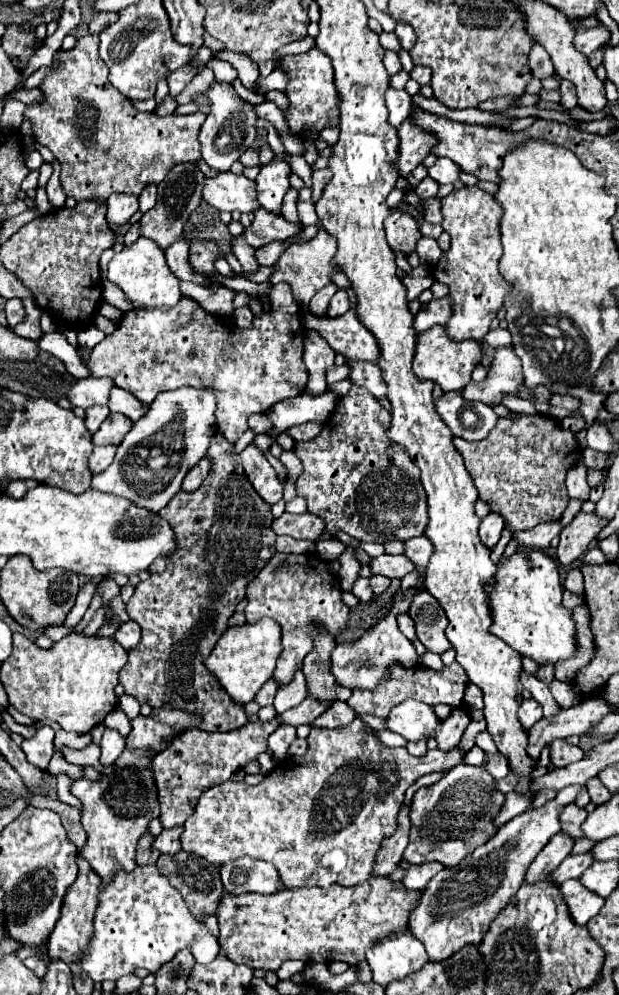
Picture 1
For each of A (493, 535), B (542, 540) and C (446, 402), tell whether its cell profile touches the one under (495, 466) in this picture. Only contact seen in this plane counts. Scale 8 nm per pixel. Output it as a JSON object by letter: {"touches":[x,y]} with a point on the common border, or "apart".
{"A":{"touches":[499,515]},"B":{"touches":[537,524]},"C":{"touches":[477,440]}}

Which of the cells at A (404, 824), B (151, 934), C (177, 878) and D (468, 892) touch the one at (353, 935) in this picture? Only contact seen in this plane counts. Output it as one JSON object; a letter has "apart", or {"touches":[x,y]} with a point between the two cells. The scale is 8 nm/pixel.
{"A":{"touches":[379,876]},"B":{"touches":[218,945]},"C":{"touches":[219,902]},"D":{"touches":[411,910]}}

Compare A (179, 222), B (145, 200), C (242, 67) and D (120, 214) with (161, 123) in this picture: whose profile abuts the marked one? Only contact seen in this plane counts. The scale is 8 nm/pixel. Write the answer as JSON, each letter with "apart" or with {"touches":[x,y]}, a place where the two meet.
{"A":{"touches":[172,168]},"B":{"touches":[147,186]},"C":"apart","D":{"touches":[121,192]}}

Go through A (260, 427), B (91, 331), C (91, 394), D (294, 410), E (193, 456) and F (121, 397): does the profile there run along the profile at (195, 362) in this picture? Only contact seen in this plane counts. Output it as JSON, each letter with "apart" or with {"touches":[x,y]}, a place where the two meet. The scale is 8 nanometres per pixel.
{"A":{"touches":[252,414]},"B":{"touches":[99,342]},"C":{"touches":[105,376]},"D":{"touches":[283,399]},"E":{"touches":[193,387]},"F":{"touches":[132,394]}}

